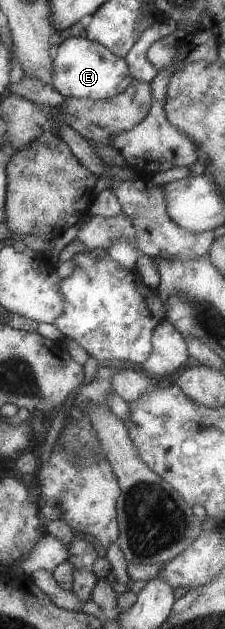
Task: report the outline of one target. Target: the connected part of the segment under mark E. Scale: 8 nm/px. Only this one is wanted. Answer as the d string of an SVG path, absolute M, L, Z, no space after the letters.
M83 35L68 37L56 45L53 52L50 85L64 98L106 99L117 97L133 82L128 64L124 58L118 58L99 42Z

